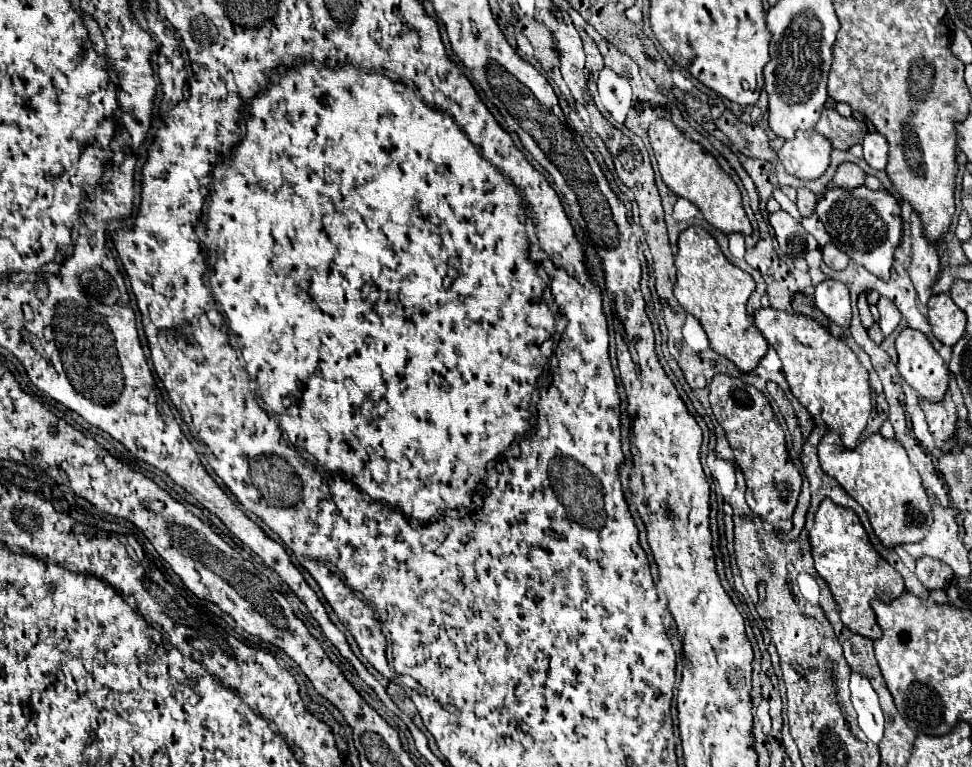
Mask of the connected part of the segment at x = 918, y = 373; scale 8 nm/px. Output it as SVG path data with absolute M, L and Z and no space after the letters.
M904 327L896 337L898 371L924 399L942 399L950 373L928 337L912 327Z

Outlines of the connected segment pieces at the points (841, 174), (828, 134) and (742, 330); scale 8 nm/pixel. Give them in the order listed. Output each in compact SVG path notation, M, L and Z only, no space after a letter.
M842 163L842 165L836 169L834 177L832 177L832 185L834 185L834 187L854 189L854 187L864 185L864 177L866 177L866 173L864 173L858 165L854 165L854 163Z
M822 109L822 117L814 127L820 135L824 135L834 149L846 151L848 147L862 143L866 135L866 123L856 121L854 117L842 117L836 109Z
M698 225L688 227L680 233L674 263L678 269L678 279L674 285L674 295L678 303L684 307L686 313L694 315L702 323L710 339L710 347L718 355L738 365L742 373L750 373L768 353L768 341L748 321L746 315L746 301L754 291L754 279L736 265L732 265L720 251L714 237Z

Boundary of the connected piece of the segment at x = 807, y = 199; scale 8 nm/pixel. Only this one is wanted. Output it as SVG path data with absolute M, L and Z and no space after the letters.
M798 189L798 211L804 215L804 217L810 217L814 213L814 205L816 205L816 197L812 191L808 189Z

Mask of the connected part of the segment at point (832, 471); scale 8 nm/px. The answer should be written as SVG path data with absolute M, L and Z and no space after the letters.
M830 431L822 437L822 441L818 445L818 457L820 457L820 465L822 465L824 473L834 477L846 489L846 493L864 507L864 511L868 513L868 519L874 527L874 533L878 535L882 545L892 549L896 545L922 541L928 535L928 531L932 527L932 509L928 505L928 497L926 497L926 491L920 483L918 471L908 461L906 449L896 439L884 439L880 433L874 433L868 439L864 439L858 447L848 449L842 445L840 435Z

